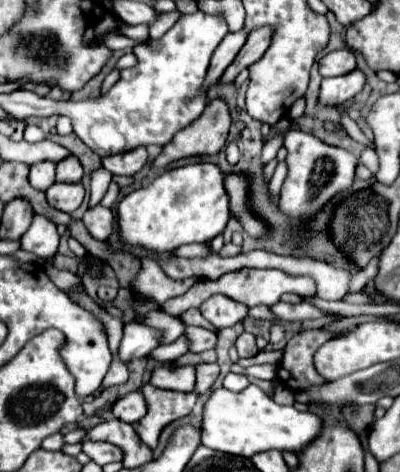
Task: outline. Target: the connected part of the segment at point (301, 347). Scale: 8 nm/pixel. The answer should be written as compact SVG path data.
M322 329L296 333L284 349L284 357L278 369L278 379L292 391L306 389L308 385L314 383L324 383L324 379L314 369L312 355L322 343L334 339L338 333L340 331L322 331Z

